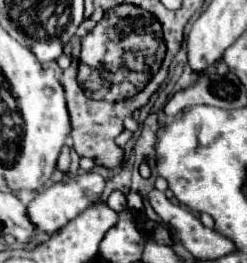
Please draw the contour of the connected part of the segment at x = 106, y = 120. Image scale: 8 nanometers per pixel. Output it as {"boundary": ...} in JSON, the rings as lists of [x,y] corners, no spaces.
{"boundary":[[[73,57],[71,67],[63,73],[61,85],[65,89],[67,109],[69,109],[69,117],[71,117],[71,139],[73,139],[73,149],[77,151],[77,155],[91,157],[97,165],[107,167],[107,169],[119,167],[125,157],[125,149],[115,143],[115,137],[123,131],[123,119],[127,115],[133,115],[133,111],[141,109],[157,89],[149,85],[149,87],[145,87],[145,91],[141,91],[141,95],[135,95],[133,99],[129,99],[129,101],[125,99],[121,103],[105,103],[105,101],[87,99],[87,95],[83,93],[83,89],[77,83],[77,57]]]}

